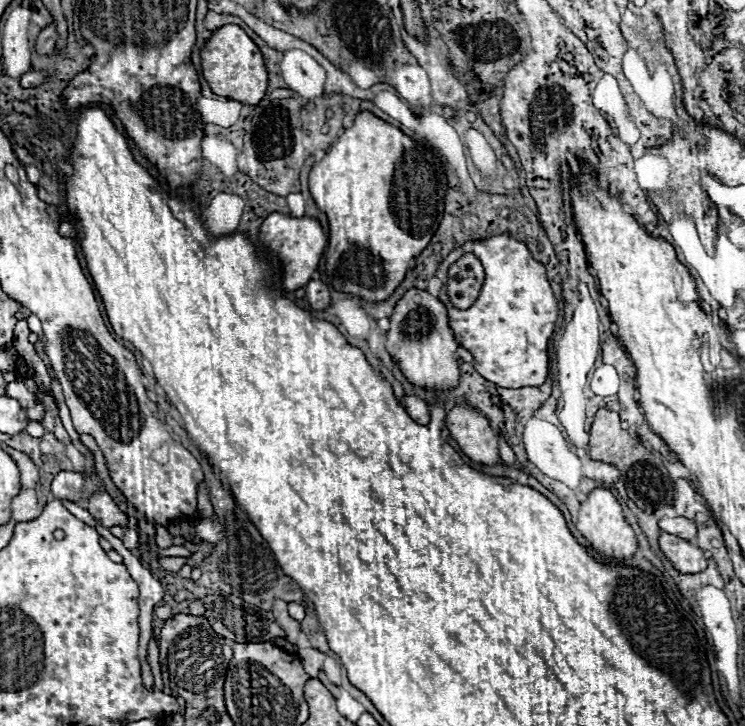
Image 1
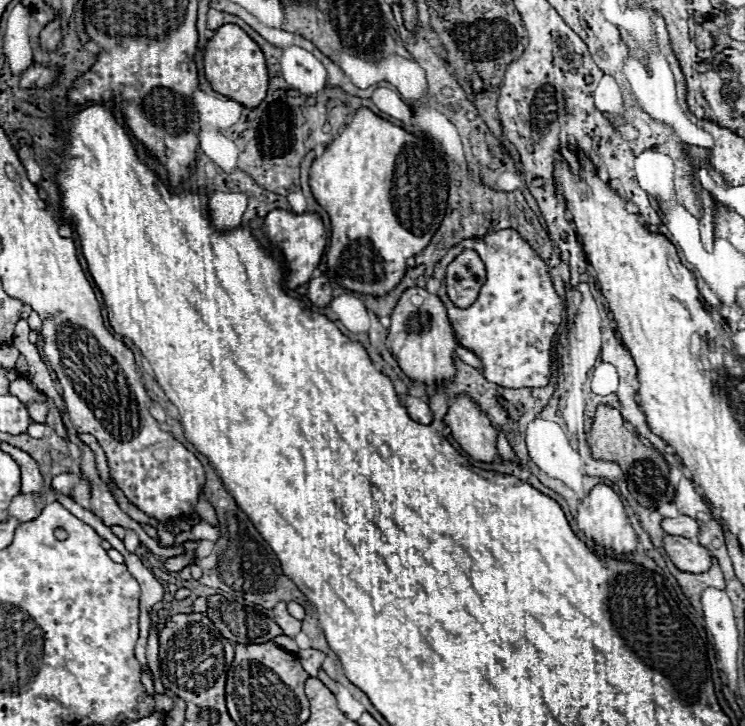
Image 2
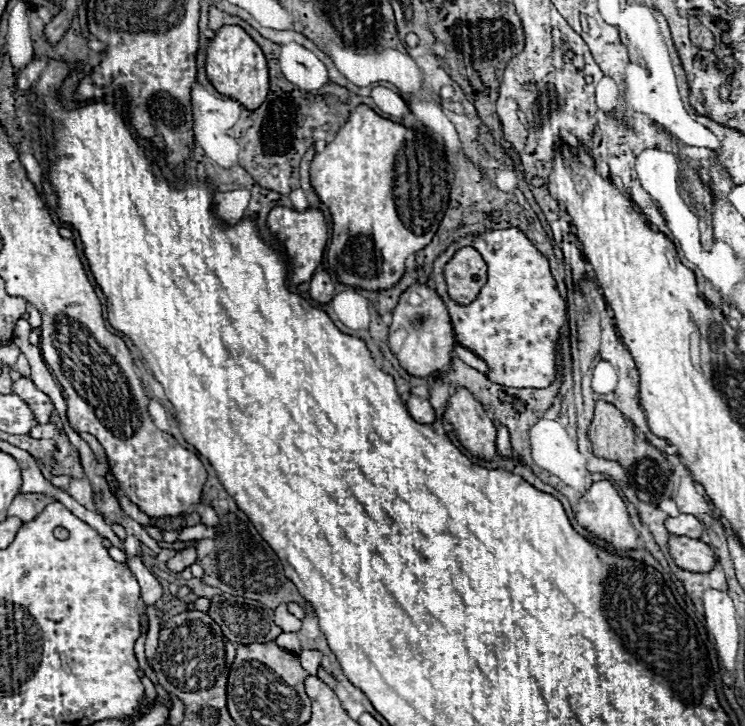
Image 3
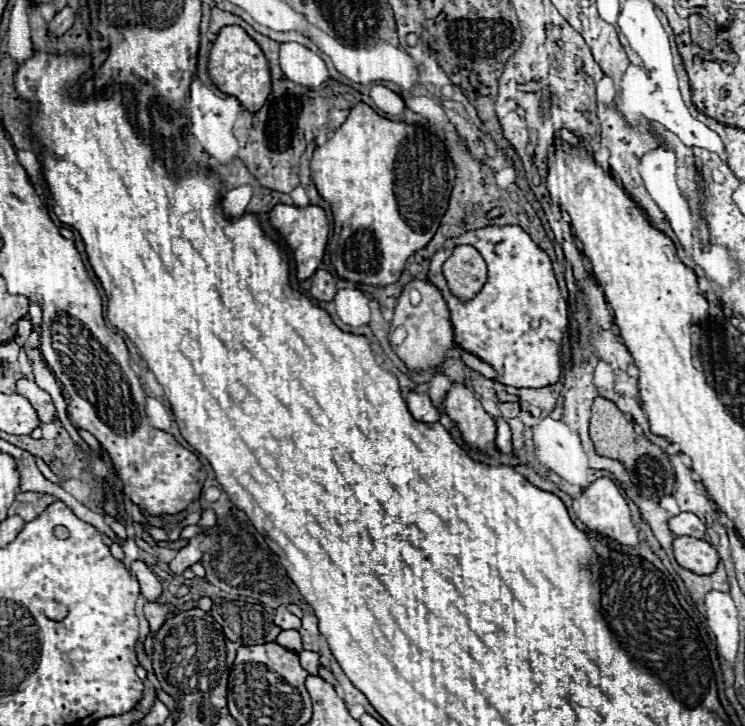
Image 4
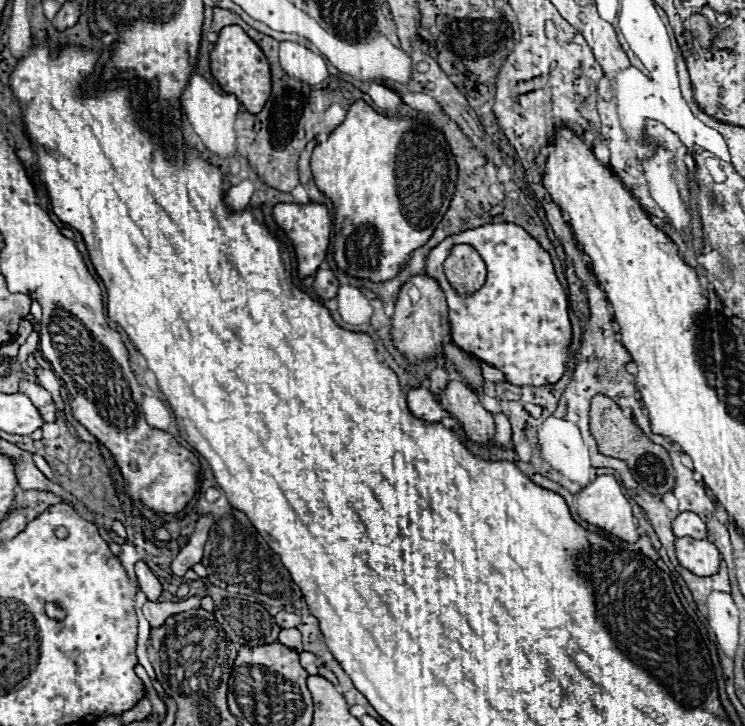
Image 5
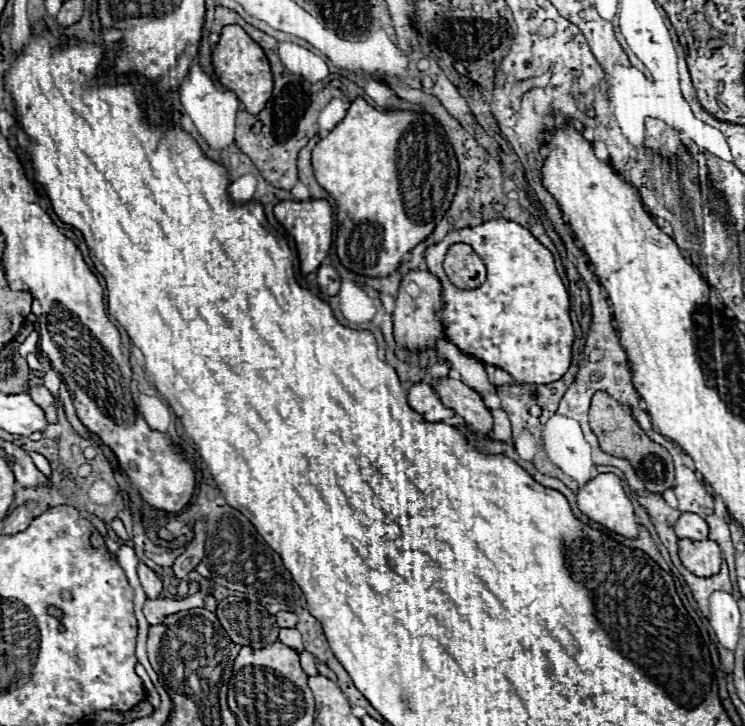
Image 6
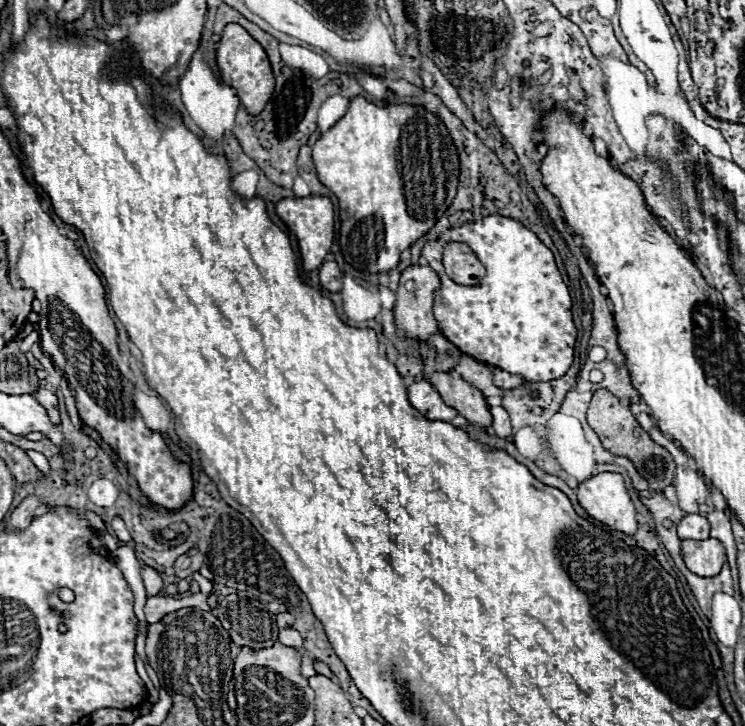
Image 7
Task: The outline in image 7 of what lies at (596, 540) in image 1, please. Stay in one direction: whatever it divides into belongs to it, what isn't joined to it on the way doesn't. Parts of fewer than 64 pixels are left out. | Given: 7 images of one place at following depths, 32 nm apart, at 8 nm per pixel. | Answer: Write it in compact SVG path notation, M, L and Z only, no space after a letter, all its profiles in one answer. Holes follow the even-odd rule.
M600 472L580 482L576 488L578 502L596 520L610 528L634 534L638 528L636 510L628 496L624 476L618 472Z

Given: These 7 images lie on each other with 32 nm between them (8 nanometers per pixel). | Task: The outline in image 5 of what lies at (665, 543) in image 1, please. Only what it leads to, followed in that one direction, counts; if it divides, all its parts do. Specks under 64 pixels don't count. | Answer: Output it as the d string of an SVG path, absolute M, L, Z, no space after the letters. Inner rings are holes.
M688 536L676 540L676 556L678 556L678 562L690 572L694 572L696 576L716 574L722 562L722 556L712 542L694 540Z

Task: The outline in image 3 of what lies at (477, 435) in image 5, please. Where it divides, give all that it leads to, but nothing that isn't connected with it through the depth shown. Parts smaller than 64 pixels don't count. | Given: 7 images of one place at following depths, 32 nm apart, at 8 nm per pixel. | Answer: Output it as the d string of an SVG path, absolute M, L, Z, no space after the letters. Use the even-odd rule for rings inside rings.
M458 388L450 394L444 418L454 426L462 446L474 456L490 460L496 454L496 426L472 392Z

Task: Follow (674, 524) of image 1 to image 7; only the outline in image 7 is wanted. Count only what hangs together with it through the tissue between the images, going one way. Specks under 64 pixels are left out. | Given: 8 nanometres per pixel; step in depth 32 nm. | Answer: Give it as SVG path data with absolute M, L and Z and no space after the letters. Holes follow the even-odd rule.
M686 514L678 524L678 536L682 540L708 540L710 522L700 514Z

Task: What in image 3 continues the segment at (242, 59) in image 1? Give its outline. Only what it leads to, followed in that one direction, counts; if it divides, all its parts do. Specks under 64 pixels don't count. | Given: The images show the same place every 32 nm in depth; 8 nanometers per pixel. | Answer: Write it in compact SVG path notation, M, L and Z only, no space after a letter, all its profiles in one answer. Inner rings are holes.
M222 26L216 32L216 38L208 46L206 56L206 72L214 88L226 96L234 96L244 108L256 110L266 100L270 90L268 66L260 46L240 28L240 26Z

